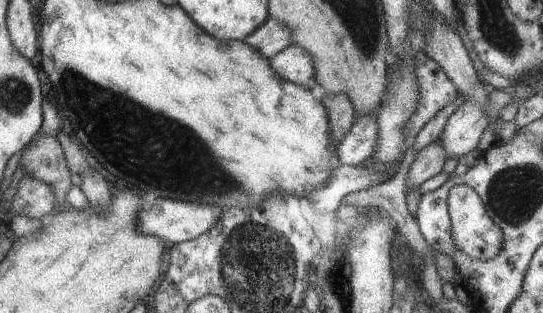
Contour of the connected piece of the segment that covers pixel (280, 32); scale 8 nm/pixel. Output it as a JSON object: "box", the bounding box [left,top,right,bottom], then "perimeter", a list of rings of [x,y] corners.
{"box":[244,16,291,58],"perimeter":[[[267,16],[249,36],[244,38],[245,44],[255,48],[263,58],[271,58],[283,48],[291,45],[289,30],[281,26],[277,20]]]}

